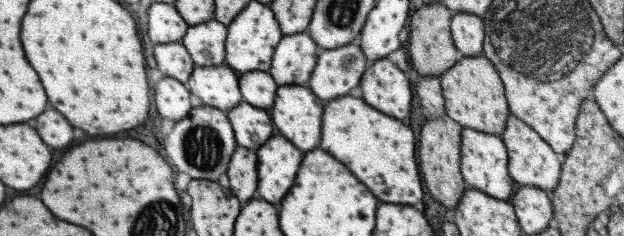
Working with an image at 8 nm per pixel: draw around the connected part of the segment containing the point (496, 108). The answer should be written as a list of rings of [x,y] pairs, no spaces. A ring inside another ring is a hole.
[[[482,54],[462,56],[451,68],[438,77],[441,96],[444,98],[444,114],[454,120],[462,128],[472,128],[477,132],[487,132],[490,135],[502,134],[510,112],[504,97],[504,86],[499,78],[497,69]]]

